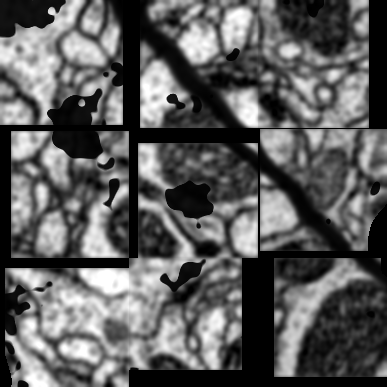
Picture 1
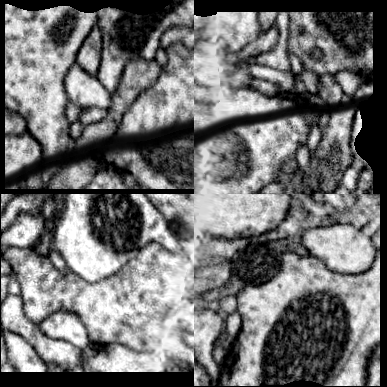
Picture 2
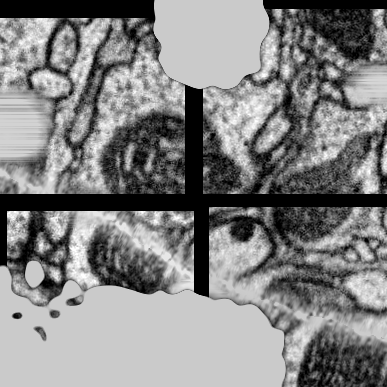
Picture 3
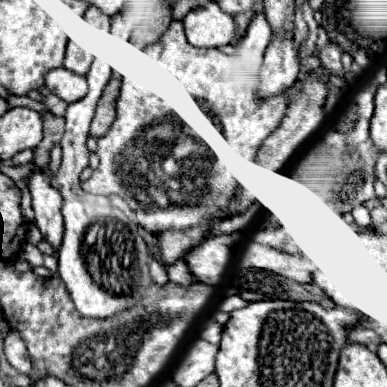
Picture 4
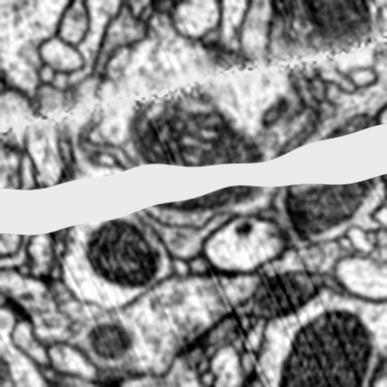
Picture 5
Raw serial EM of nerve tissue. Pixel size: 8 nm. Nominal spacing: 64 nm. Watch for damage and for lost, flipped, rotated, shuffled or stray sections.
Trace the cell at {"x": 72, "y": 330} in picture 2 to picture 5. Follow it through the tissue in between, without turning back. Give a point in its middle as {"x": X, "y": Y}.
{"x": 66, "y": 361}

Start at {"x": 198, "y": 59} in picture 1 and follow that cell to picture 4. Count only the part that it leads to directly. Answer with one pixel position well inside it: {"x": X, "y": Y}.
{"x": 209, "y": 26}

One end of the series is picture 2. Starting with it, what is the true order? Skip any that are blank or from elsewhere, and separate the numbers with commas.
2, 1, 5, 3, 4

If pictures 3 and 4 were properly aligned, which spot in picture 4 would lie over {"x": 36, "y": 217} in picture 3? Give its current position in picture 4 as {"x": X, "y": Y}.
{"x": 28, "y": 206}

